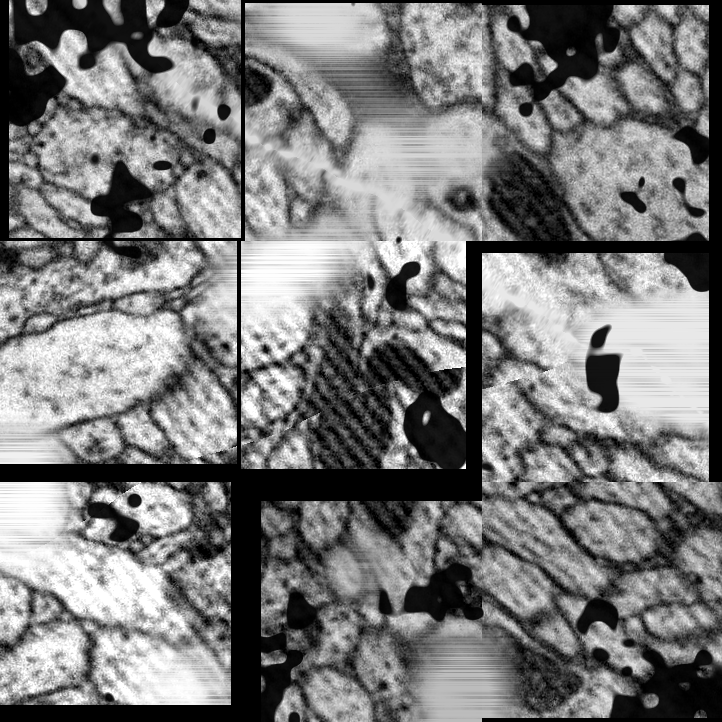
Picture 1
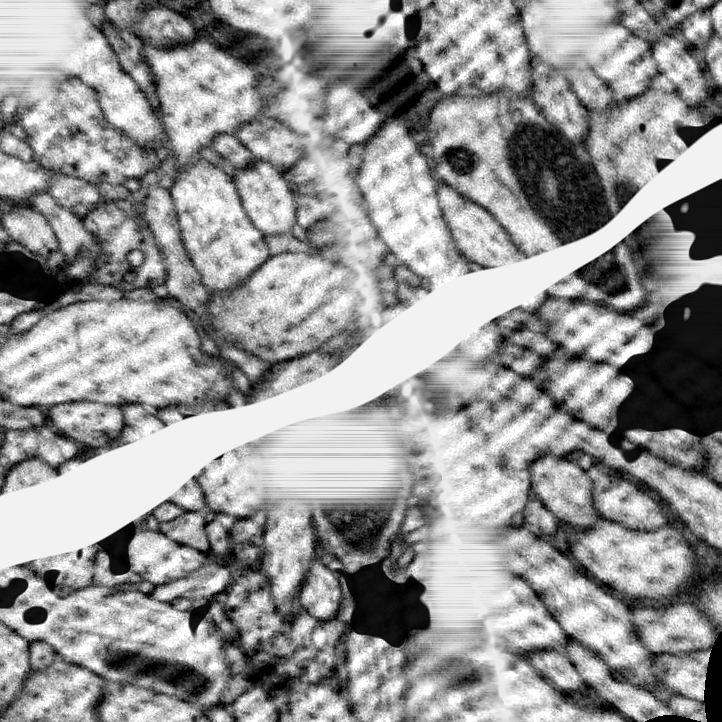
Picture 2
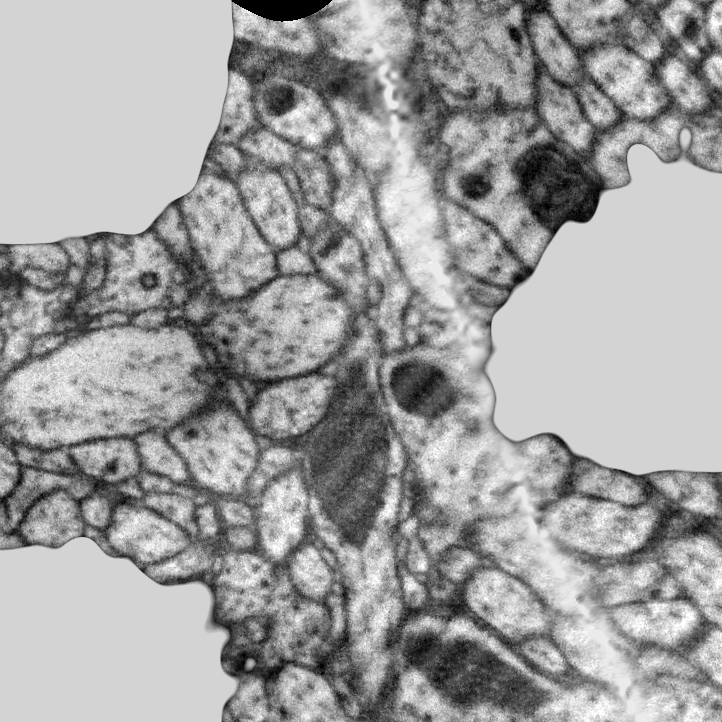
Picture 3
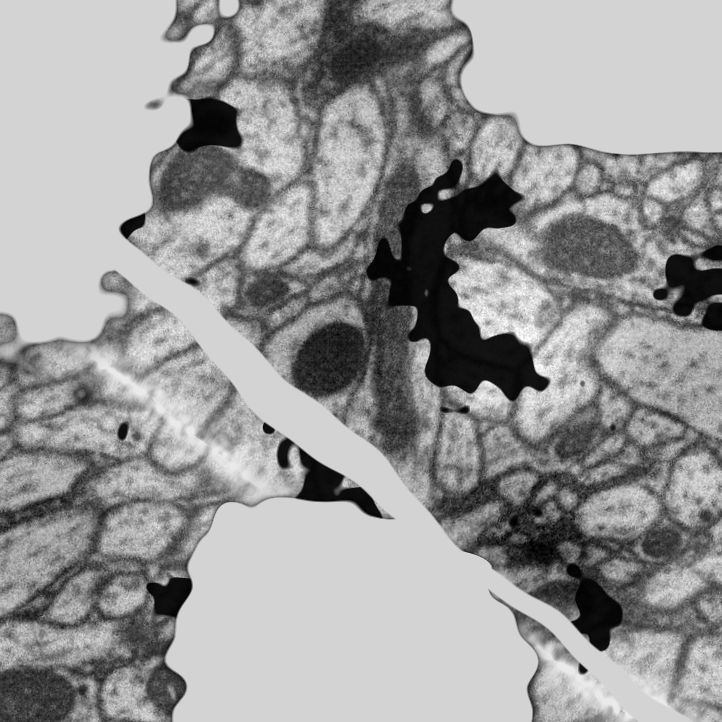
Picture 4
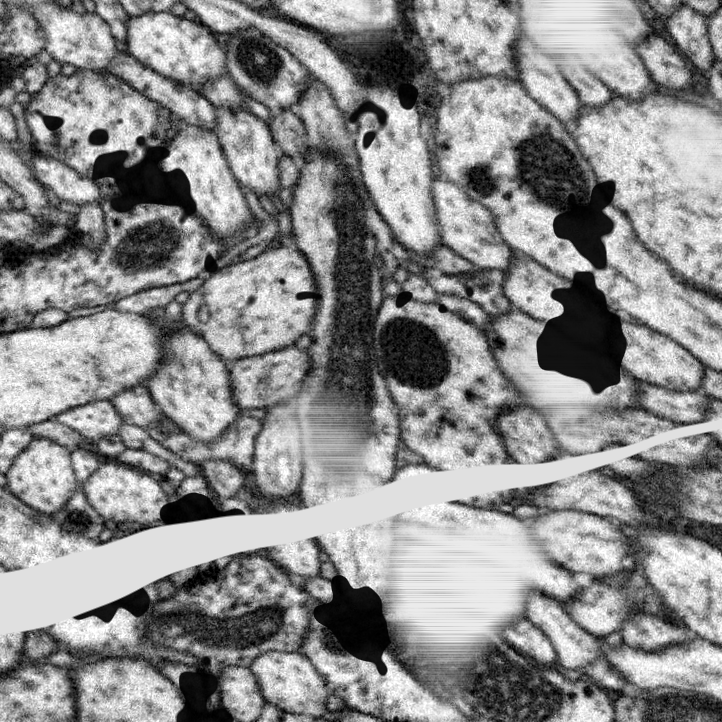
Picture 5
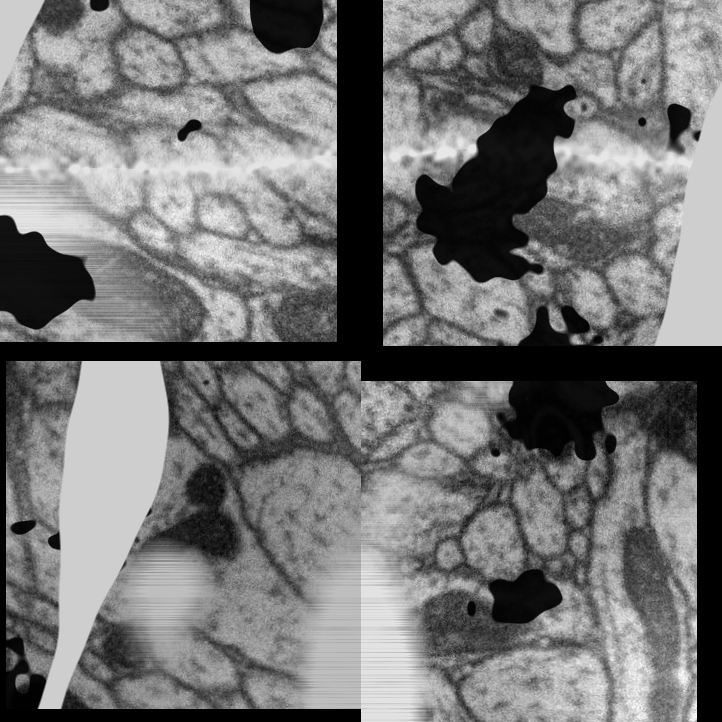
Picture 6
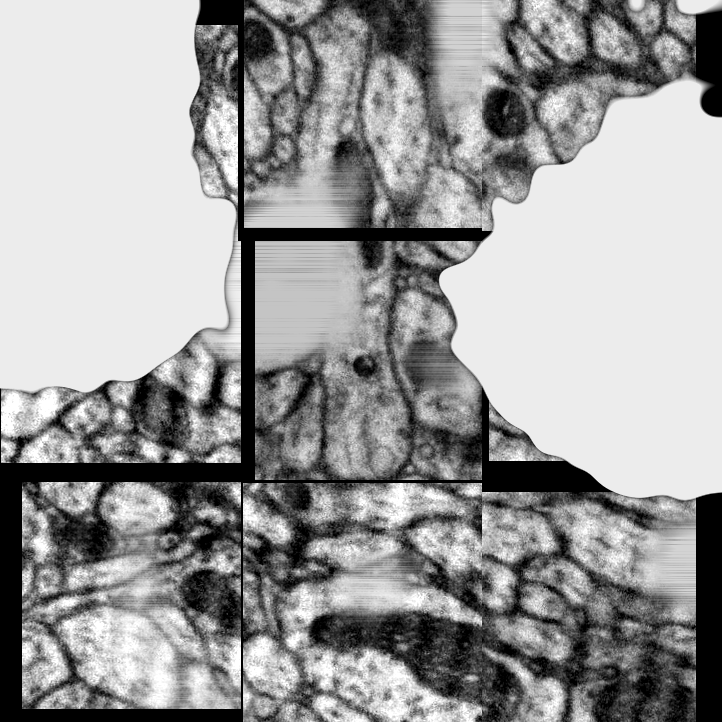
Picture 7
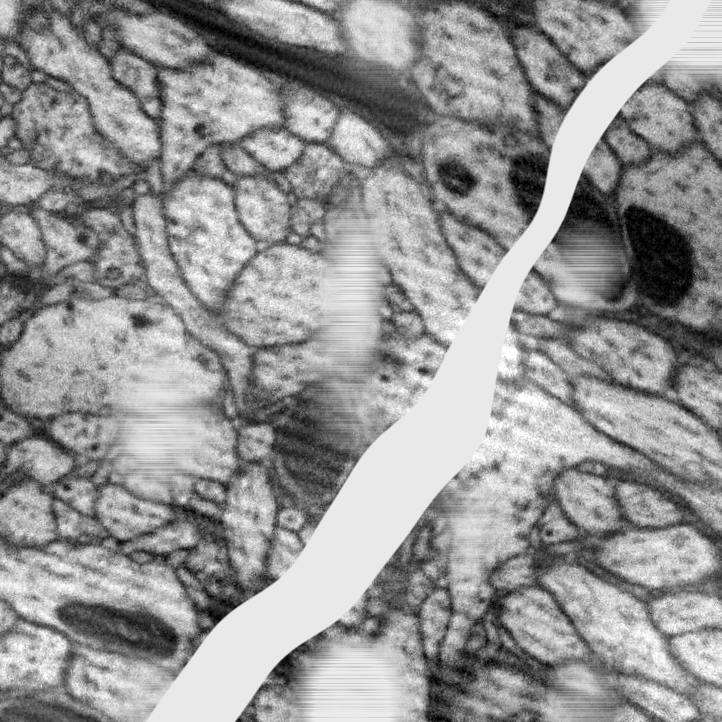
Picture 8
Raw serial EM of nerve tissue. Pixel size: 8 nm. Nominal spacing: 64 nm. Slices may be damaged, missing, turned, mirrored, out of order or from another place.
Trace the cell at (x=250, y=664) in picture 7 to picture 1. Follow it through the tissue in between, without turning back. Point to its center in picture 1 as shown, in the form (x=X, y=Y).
(x=344, y=709)

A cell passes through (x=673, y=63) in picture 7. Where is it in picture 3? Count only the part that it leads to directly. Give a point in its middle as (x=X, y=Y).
(x=685, y=21)

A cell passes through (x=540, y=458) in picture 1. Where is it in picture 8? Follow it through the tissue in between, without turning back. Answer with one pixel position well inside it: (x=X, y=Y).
(x=588, y=502)

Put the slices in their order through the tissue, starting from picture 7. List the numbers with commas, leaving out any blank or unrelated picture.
7, 6, 4, 5, 1, 3, 2, 8

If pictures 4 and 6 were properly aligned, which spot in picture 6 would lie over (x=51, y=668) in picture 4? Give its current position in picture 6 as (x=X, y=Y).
(x=301, y=291)

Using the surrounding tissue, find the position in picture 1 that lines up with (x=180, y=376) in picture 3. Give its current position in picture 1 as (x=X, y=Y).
(x=169, y=359)

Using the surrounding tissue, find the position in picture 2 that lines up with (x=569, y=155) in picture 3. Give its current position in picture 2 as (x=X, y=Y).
(x=557, y=131)

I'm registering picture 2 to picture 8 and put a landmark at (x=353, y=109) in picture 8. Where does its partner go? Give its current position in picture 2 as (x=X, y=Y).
(x=354, y=92)

